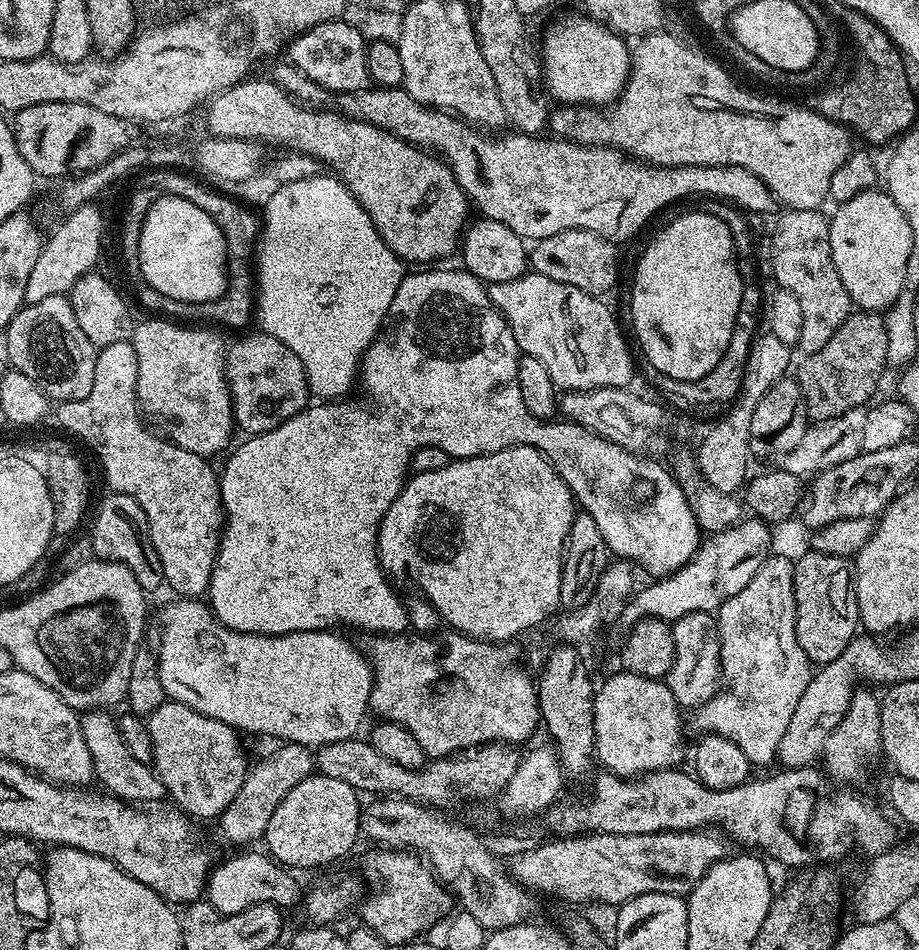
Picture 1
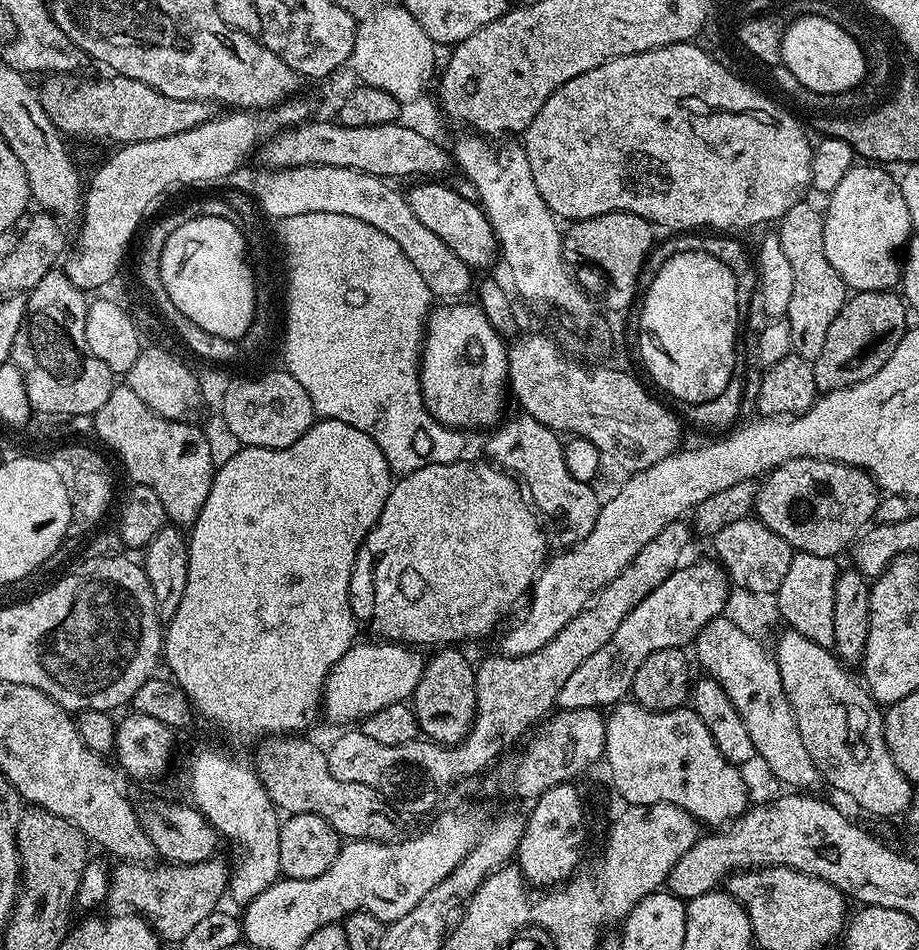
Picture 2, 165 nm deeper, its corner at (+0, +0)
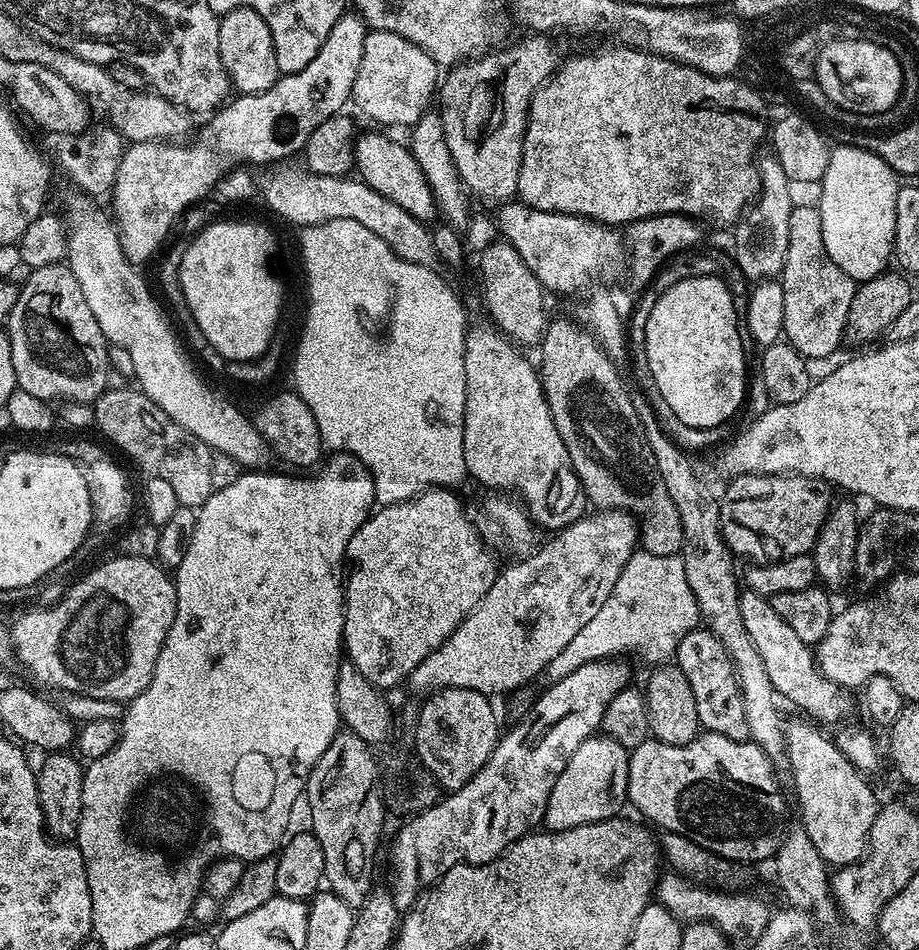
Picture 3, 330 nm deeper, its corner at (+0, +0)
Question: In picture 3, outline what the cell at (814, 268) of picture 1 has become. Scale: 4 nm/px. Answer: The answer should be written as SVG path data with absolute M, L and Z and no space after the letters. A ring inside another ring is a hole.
M808 204L793 207L790 214L790 246L786 246L784 271L779 277L786 298L783 339L809 362L824 360L836 352L844 340L844 327L850 314L850 302L858 287L826 254L822 242L822 218L819 207Z

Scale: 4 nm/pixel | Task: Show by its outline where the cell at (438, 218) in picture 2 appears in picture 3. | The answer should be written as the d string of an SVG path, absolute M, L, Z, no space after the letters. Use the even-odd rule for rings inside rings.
M372 130L376 132L361 131L356 138L356 163L355 171L358 173L359 179L370 185L378 194L382 194L383 198L392 199L402 206L408 214L412 214L414 218L423 222L431 222L430 220L437 218L438 207L434 194L430 190L430 186L426 182L426 178L422 174L422 170L418 166L418 162L414 158L411 147L407 143L399 144L396 140L391 140L388 136L383 136L383 131Z

